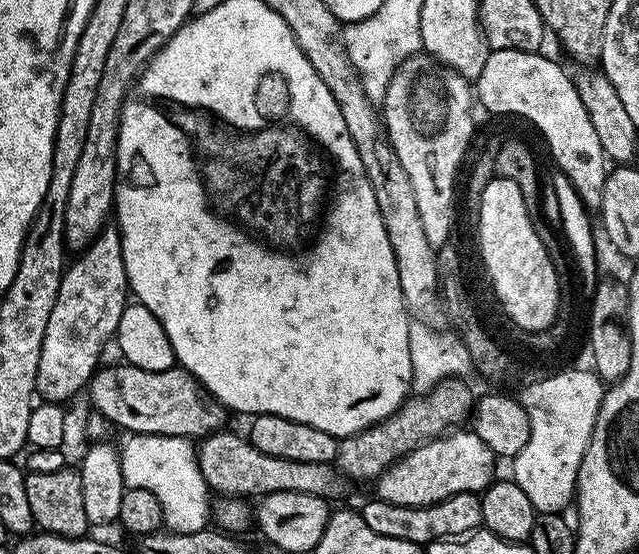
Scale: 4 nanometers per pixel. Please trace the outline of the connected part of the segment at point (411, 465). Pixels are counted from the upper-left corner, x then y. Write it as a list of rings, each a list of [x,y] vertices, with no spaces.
[[[456,428],[438,438],[429,438],[426,442],[420,442],[416,450],[411,450],[404,458],[398,458],[392,463],[389,470],[379,475],[374,483],[378,501],[392,502],[398,506],[431,506],[435,502],[445,500],[449,496],[458,494],[479,494],[496,481],[495,462],[497,456],[481,440],[481,436],[467,428]]]

